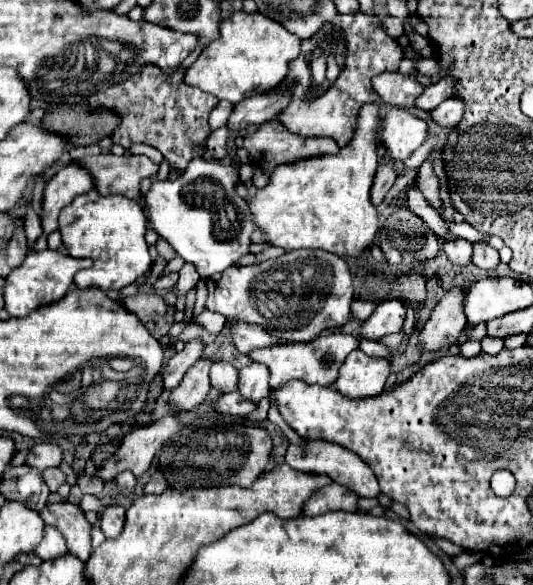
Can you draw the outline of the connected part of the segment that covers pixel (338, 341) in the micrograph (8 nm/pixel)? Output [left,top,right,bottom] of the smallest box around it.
[249,331,359,389]

